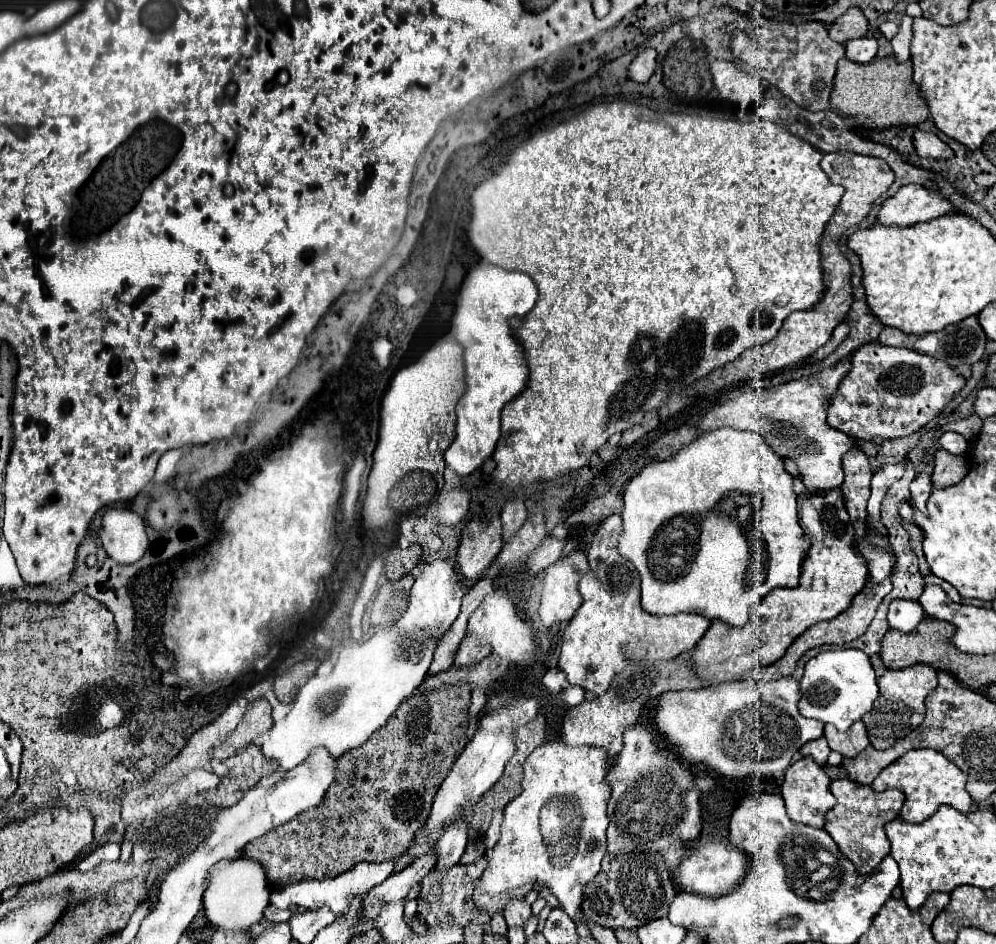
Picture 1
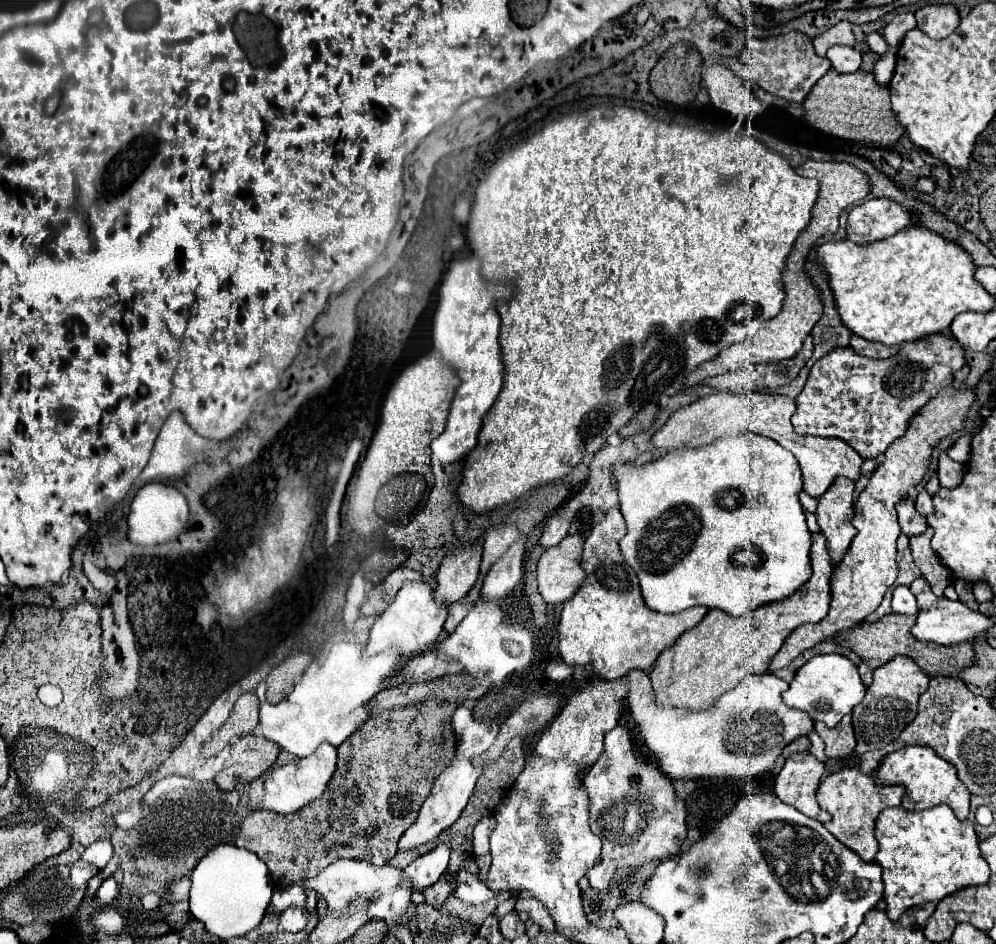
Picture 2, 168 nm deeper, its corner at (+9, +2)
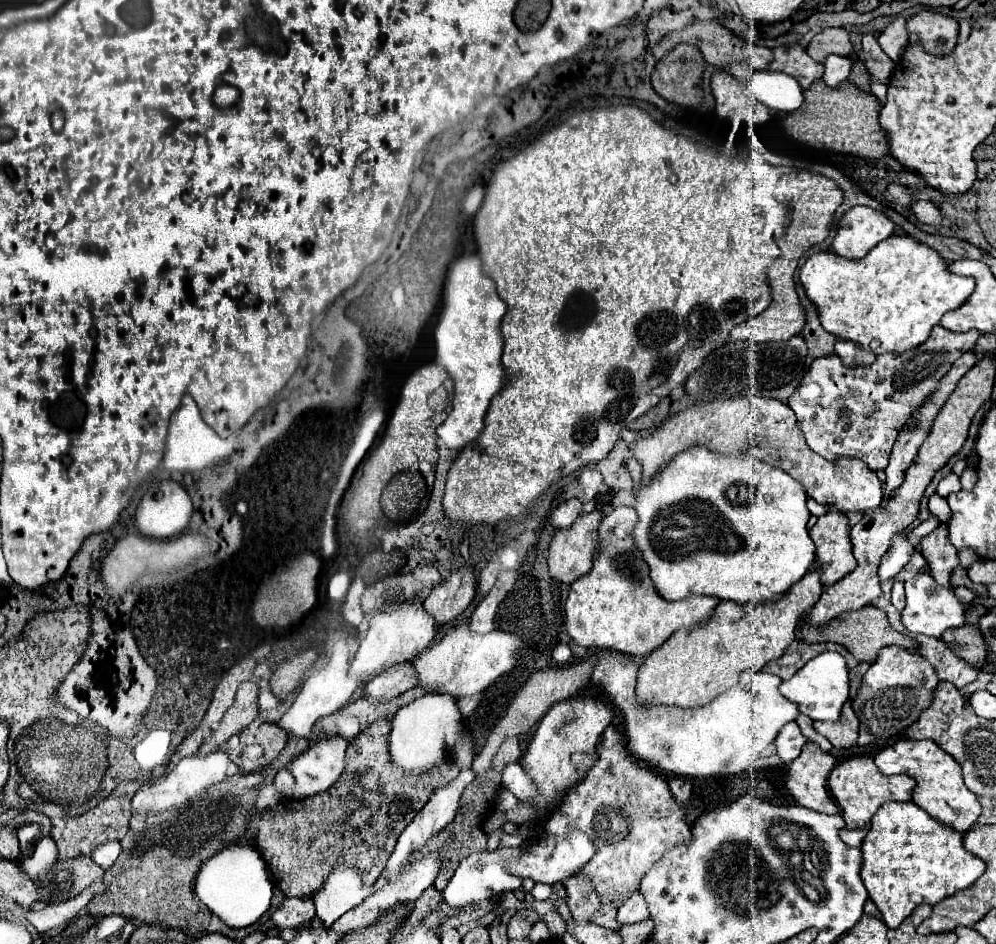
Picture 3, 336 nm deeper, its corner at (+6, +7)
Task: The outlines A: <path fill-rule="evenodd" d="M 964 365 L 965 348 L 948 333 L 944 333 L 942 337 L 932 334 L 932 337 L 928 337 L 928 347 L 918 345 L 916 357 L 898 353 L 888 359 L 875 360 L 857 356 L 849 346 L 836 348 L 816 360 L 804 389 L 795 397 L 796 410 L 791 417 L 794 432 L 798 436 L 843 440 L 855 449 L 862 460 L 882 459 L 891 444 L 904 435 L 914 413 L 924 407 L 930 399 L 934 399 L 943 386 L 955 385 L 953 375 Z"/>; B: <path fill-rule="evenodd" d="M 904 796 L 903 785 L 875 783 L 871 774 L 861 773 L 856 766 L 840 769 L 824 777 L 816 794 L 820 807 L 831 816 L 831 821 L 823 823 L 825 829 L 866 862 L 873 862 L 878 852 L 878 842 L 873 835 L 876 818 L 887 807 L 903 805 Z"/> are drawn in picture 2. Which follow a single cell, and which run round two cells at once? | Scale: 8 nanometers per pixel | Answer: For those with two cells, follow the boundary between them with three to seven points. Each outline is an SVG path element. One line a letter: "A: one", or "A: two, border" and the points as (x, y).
A: one
B: one

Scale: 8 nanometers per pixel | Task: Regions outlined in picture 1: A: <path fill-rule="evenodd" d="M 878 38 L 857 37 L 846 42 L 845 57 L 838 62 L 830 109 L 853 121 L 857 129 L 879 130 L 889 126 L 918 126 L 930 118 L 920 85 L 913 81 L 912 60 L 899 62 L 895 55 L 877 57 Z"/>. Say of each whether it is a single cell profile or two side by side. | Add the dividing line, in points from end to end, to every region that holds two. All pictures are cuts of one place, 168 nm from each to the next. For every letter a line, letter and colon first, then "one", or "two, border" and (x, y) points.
A: two, border (845, 56), (862, 63), (876, 56)

